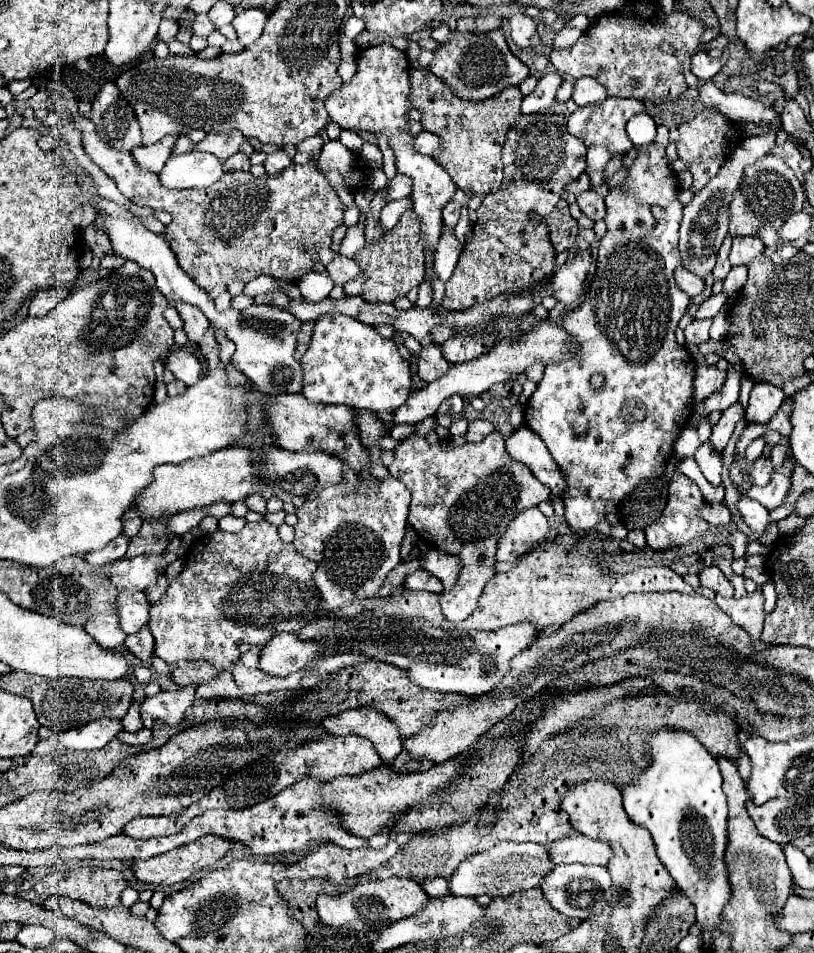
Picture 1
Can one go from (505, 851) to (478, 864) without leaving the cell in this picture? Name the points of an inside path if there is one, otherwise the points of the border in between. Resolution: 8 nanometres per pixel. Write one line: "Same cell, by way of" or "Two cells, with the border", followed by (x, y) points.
Same cell, by way of (490, 858)

